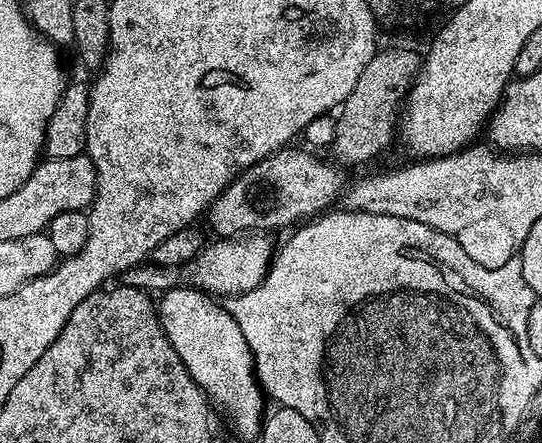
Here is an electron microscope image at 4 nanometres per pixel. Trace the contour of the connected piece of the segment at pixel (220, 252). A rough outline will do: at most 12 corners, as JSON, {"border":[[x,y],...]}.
{"border":[[262,232],[215,239],[186,268],[220,298],[252,291],[274,245]]}

